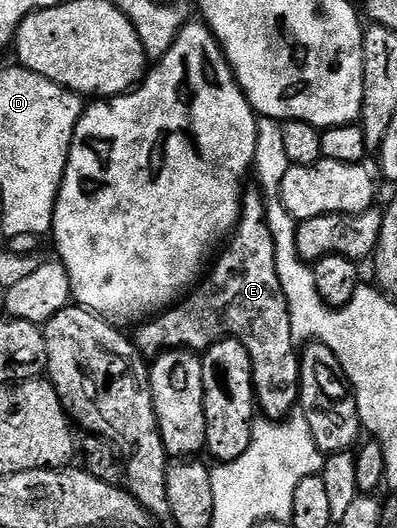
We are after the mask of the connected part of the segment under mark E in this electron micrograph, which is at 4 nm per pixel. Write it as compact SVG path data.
M246 190L242 194L241 218L204 278L169 310L162 311L160 315L155 315L140 324L132 332L131 338L140 355L146 357L156 357L162 351L174 349L204 353L220 339L237 339L251 357L255 403L260 414L266 419L275 420L287 420L294 414L301 393L301 365L295 347L293 351L295 340L291 333L289 306L283 293L283 285L279 285L279 273L275 265L275 241L271 237L265 197L260 190Z

